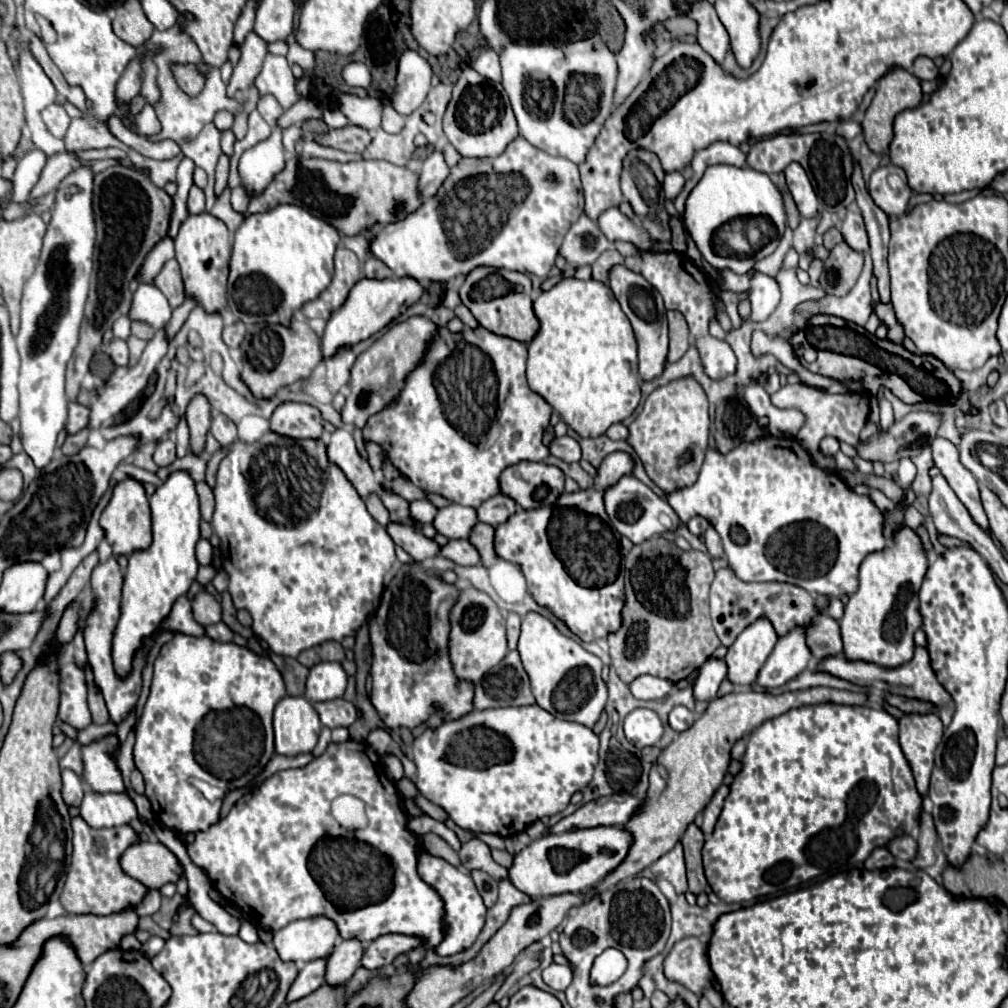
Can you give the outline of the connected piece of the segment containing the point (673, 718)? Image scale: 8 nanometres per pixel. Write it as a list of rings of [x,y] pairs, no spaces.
[[[677,705],[671,713],[669,713],[669,725],[675,729],[675,731],[685,731],[693,725],[695,721],[695,715],[693,711],[689,711],[687,707],[683,705]]]

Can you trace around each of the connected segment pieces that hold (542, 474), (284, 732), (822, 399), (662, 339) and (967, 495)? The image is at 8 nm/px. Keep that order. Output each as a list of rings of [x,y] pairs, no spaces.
[[[521,461],[503,469],[499,475],[499,491],[521,509],[537,509],[557,501],[563,493],[563,481],[561,469],[553,465]]]
[[[283,697],[273,717],[275,751],[285,757],[311,753],[317,745],[321,721],[305,697]]]
[[[797,383],[797,385],[783,385],[777,393],[771,395],[771,403],[779,409],[797,407],[797,409],[805,411],[807,423],[805,423],[805,427],[801,427],[801,431],[797,433],[795,439],[811,455],[817,455],[819,441],[823,437],[829,437],[829,435],[839,439],[839,441],[845,441],[849,445],[857,443],[859,433],[865,427],[867,417],[869,417],[869,397],[865,395],[865,391],[849,391],[849,393],[833,395],[833,393],[823,391],[823,389],[815,389],[815,387],[809,387],[805,383]]]
[[[623,265],[611,267],[611,271],[609,271],[609,287],[611,287],[615,299],[619,301],[621,309],[625,311],[625,315],[629,317],[629,321],[633,325],[635,339],[637,339],[637,345],[639,345],[639,375],[645,381],[661,375],[663,367],[667,365],[665,355],[667,355],[669,339],[667,339],[667,323],[665,323],[667,309],[663,307],[663,299],[661,299],[659,291],[653,285],[649,285],[645,281],[645,277],[625,269]]]
[[[943,437],[933,439],[931,447],[933,447],[933,461],[935,461],[937,469],[943,473],[943,477],[947,479],[949,487],[955,491],[955,495],[961,499],[961,503],[969,509],[973,519],[977,519],[977,523],[985,531],[989,531],[989,521],[985,519],[985,511],[983,511],[981,499],[979,499],[977,479],[959,461],[957,447]]]

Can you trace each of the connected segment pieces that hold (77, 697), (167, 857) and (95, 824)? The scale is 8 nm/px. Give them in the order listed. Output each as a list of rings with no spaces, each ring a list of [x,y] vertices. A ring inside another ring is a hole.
[[[75,663],[61,665],[59,675],[61,675],[59,719],[81,731],[91,723],[91,713],[87,707],[85,675]]]
[[[141,841],[125,849],[119,859],[123,873],[143,883],[147,889],[159,889],[165,883],[177,883],[183,875],[179,859],[159,841]]]
[[[85,791],[81,803],[81,817],[93,829],[127,825],[131,819],[137,819],[135,803],[127,793],[95,793]]]

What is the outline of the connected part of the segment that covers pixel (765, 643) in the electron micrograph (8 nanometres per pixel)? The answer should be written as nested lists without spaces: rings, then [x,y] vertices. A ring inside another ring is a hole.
[[[767,619],[751,623],[729,647],[725,655],[727,679],[733,685],[753,685],[759,669],[767,661],[777,643],[777,633],[769,627]]]

